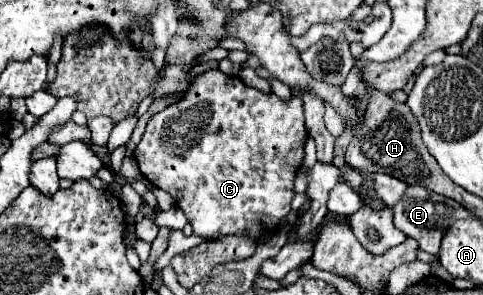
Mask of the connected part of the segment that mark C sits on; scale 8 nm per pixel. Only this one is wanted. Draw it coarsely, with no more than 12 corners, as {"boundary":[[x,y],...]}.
{"boundary":[[213,68],[133,158],[195,234],[277,230],[307,128]]}

